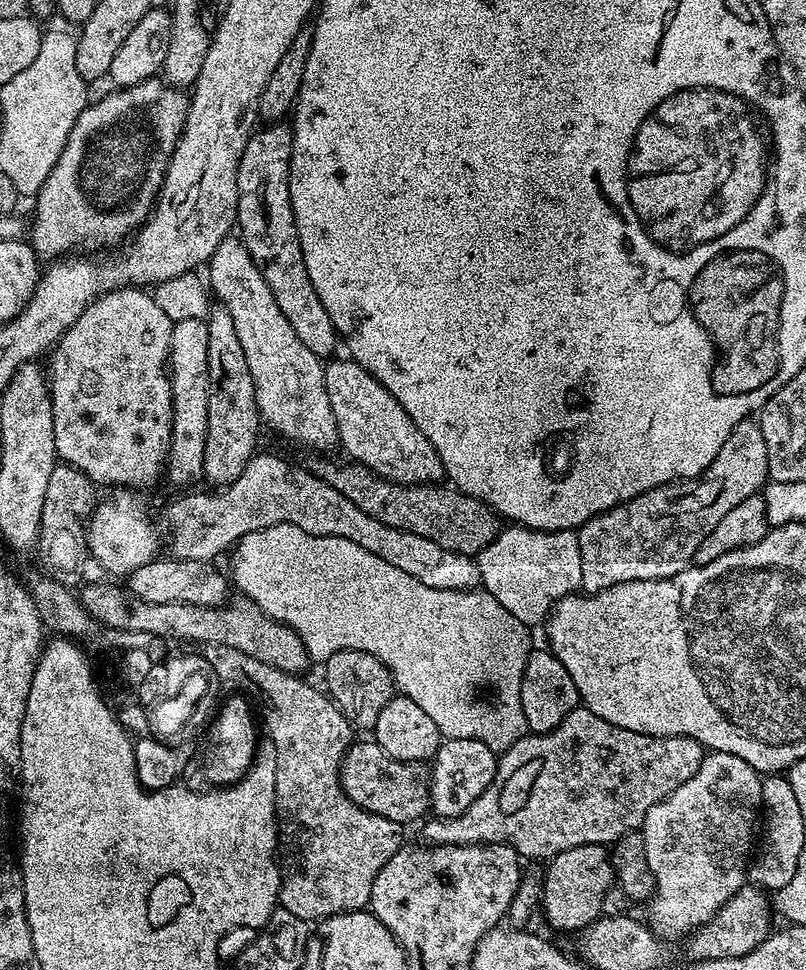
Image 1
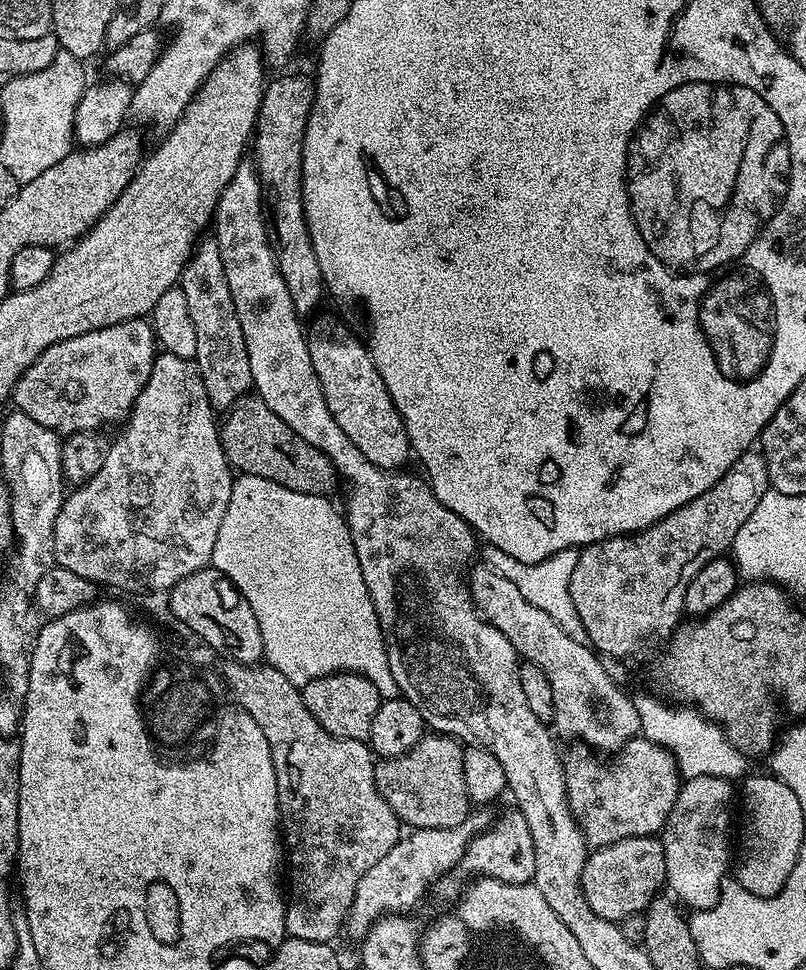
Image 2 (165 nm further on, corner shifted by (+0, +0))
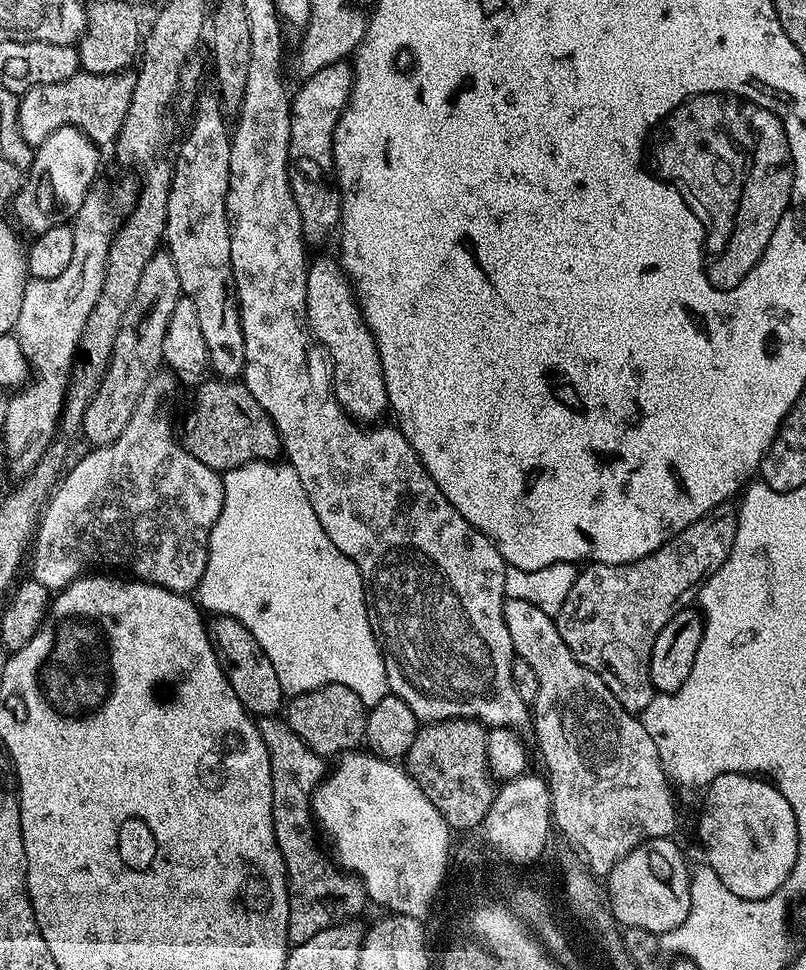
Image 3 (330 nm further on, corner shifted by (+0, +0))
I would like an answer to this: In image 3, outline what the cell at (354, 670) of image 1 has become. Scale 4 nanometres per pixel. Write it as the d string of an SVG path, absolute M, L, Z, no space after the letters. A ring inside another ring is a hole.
M327 684L321 688L315 688L309 692L303 692L291 697L286 704L286 719L288 725L314 750L325 758L336 758L346 752L359 749L364 744L366 734L366 718L368 708L346 686Z

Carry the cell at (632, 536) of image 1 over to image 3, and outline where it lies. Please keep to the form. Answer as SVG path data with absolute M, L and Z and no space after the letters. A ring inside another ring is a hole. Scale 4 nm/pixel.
M731 503L719 504L698 518L698 522L686 526L682 534L670 538L670 542L654 550L654 554L646 554L646 558L629 564L589 563L577 571L574 586L570 586L570 594L566 594L566 602L562 602L562 610L554 618L558 634L562 634L562 642L570 646L570 654L574 654L582 666L594 670L594 674L606 682L610 694L618 698L627 712L641 714L650 704L654 689L648 667L654 650L654 638L658 638L662 626L666 626L674 614L689 607L699 597L700 587L716 573L722 562L726 562L734 546L736 514L737 509Z

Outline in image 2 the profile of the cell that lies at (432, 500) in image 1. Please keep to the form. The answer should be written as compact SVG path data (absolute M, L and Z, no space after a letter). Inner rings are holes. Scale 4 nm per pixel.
M255 394L245 396L244 399L233 404L225 416L228 417L219 425L220 441L229 464L237 473L266 478L270 482L278 482L278 486L286 490L298 490L302 494L311 496L331 493L330 490L335 486L336 480L338 484L338 473L332 460L326 458L322 450L310 446L301 436L294 434L294 430L290 430L290 426L286 426L286 422L282 422L282 418L278 418L278 414L274 414L274 410L270 410L270 406L266 406L266 402L259 396Z

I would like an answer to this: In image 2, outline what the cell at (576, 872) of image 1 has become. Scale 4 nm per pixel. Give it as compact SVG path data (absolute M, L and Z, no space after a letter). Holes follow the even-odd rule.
M656 836L622 838L622 842L589 851L580 879L580 889L590 910L594 910L598 918L613 922L625 920L628 916L641 915L651 900L661 895L665 884L664 842Z

